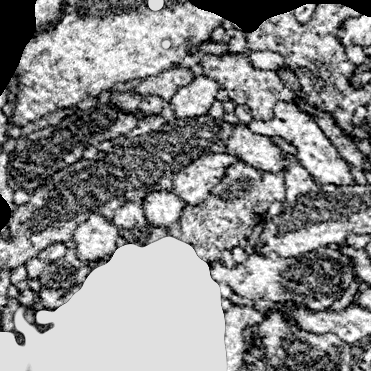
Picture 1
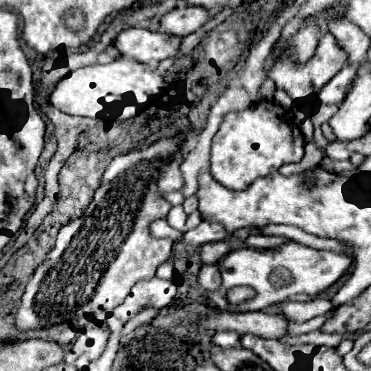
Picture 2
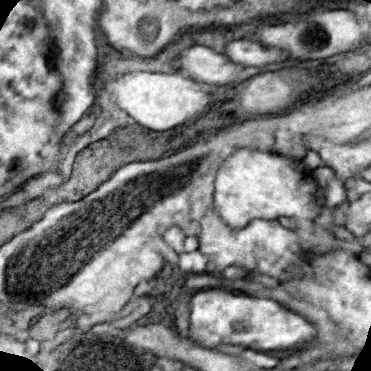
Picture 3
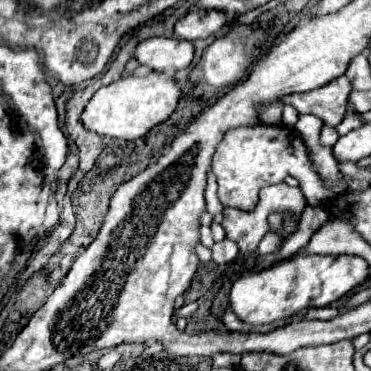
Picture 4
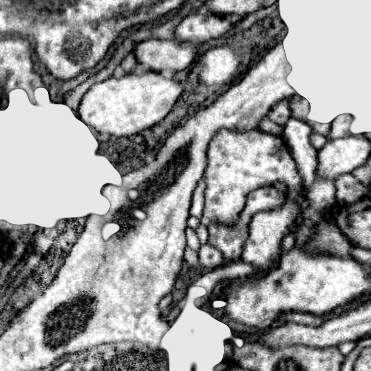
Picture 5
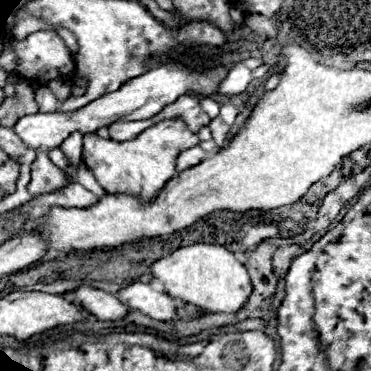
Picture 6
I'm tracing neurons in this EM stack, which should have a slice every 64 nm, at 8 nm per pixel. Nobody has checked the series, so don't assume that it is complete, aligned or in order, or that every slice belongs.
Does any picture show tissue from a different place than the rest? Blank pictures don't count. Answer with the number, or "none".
1

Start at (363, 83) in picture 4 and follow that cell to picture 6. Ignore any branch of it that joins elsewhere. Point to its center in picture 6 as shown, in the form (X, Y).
(5, 174)

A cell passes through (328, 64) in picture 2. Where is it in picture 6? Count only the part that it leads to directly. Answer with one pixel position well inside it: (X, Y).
(45, 175)

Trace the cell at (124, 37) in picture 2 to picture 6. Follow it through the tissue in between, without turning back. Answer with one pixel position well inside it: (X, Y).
(158, 304)

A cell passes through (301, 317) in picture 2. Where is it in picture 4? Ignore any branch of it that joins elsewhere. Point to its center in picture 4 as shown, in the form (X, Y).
(321, 314)

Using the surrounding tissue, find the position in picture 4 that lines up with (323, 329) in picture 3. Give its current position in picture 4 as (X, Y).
(367, 259)

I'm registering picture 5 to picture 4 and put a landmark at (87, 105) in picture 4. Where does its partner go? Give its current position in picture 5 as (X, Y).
(77, 100)

